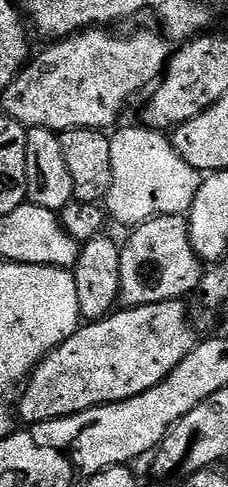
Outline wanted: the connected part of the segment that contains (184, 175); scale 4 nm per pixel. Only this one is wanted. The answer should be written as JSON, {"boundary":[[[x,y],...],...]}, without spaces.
{"boundary":[[[142,124],[118,130],[110,135],[113,184],[105,199],[108,215],[126,228],[166,214],[186,215],[199,191],[200,171],[181,160],[166,133],[148,130]]]}

